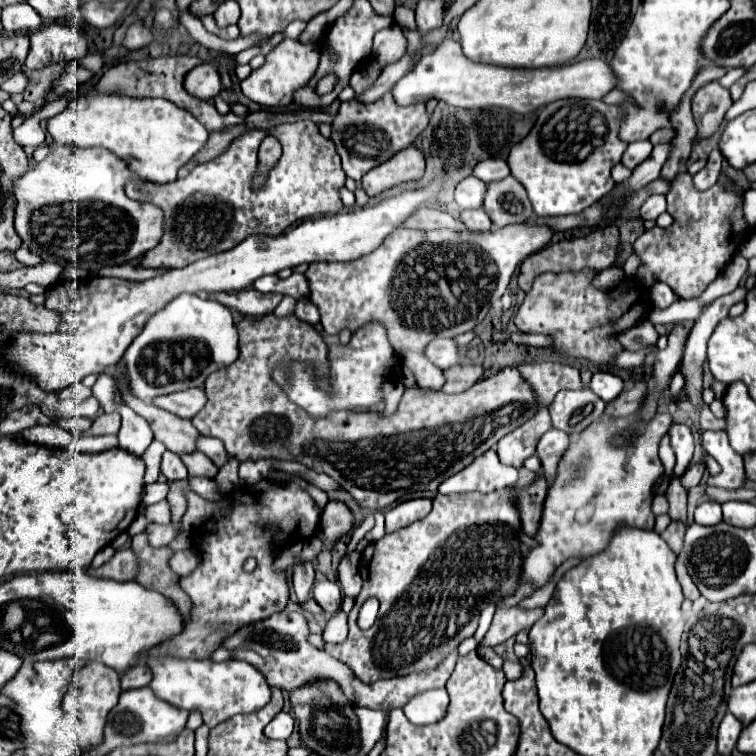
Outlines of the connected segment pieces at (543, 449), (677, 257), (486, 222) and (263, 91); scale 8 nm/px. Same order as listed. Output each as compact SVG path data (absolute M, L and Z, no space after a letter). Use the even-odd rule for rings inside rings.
M551 428L545 432L537 444L537 456L541 460L541 472L551 482L555 478L555 468L567 446L573 441L573 437L565 432L559 432L557 428Z
M679 174L673 180L673 190L667 194L667 212L675 220L673 226L643 232L635 242L635 252L641 258L637 278L645 286L661 280L667 282L679 298L697 298L733 258L739 240L743 240L747 234L749 226L743 218L743 196L719 184L699 192L695 190L689 174ZM733 224L737 228L735 234Z
M483 208L463 210L461 212L461 220L467 226L467 230L475 230L475 232L485 232L485 230L489 230L493 226L489 216L483 212Z
M281 40L267 56L265 56L265 64L257 70L253 70L243 82L241 82L241 92L265 106L265 108L285 108L289 104L293 104L293 94L307 86L311 76L315 74L315 68L319 66L319 48L315 44L301 44L299 40Z

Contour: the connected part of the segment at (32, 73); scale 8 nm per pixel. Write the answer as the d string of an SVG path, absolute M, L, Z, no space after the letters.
M61 62L61 64L49 64L47 68L41 68L41 70L27 70L25 68L25 76L29 78L29 84L27 84L25 92L23 92L25 100L35 102L37 106L43 106L45 98L47 98L47 92L53 86L53 80L63 70L65 70L65 62Z

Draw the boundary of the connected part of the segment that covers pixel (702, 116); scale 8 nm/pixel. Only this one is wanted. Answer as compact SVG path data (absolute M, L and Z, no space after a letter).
M709 82L697 90L693 96L693 118L697 124L699 140L705 140L717 132L731 104L733 100L729 90L725 90L719 82Z

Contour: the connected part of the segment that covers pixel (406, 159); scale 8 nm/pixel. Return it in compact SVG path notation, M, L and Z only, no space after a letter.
M405 148L391 160L373 168L363 176L363 190L367 196L377 196L393 186L421 180L425 172L425 158L419 148Z

